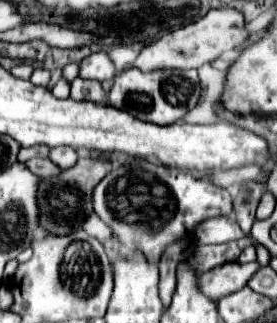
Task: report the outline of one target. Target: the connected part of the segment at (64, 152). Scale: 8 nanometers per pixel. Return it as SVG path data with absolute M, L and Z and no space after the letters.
M55 147L55 149L51 149L51 161L53 163L57 163L59 167L63 167L63 169L69 169L69 167L73 167L75 163L77 163L77 159L79 159L79 153L75 151L75 149L71 149L71 147Z

